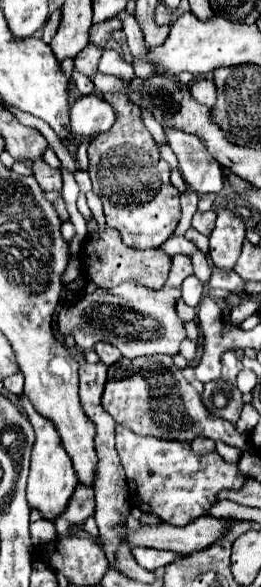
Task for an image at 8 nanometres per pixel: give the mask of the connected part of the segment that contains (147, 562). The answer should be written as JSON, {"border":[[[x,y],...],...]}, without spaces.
{"border":[[[133,547],[131,553],[133,553],[135,561],[143,569],[149,569],[149,571],[153,571],[161,565],[167,565],[179,557],[179,553],[173,553],[173,551],[159,551],[159,549],[147,549],[147,547]]]}

